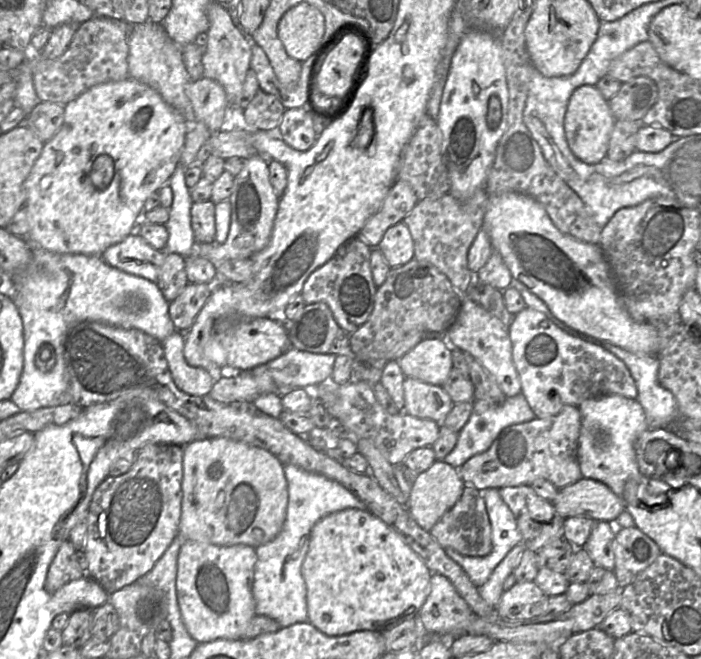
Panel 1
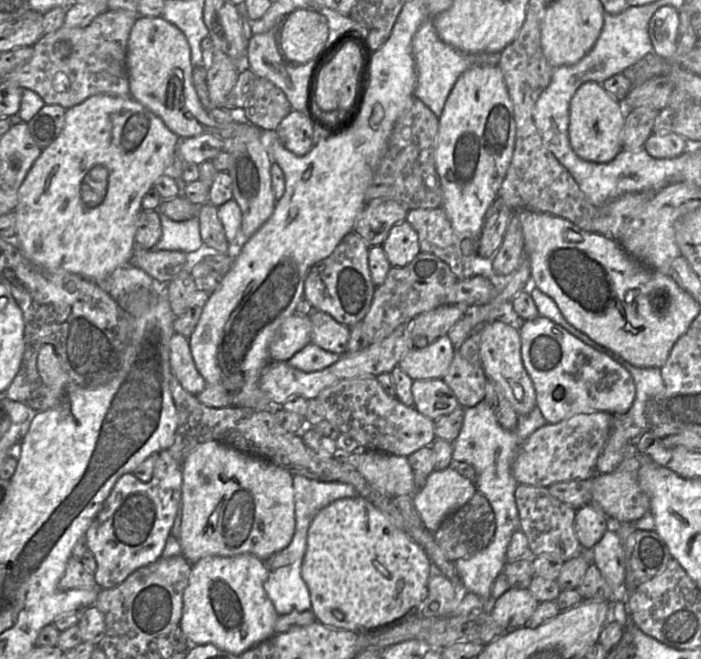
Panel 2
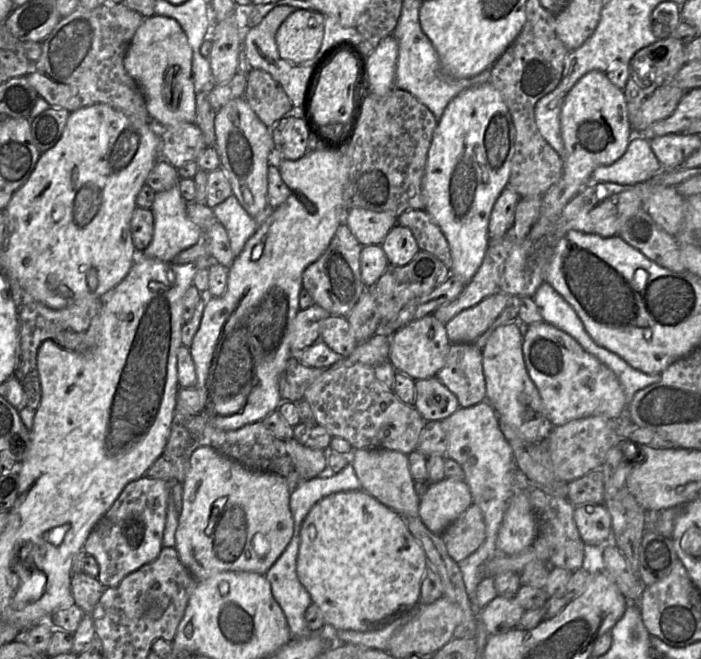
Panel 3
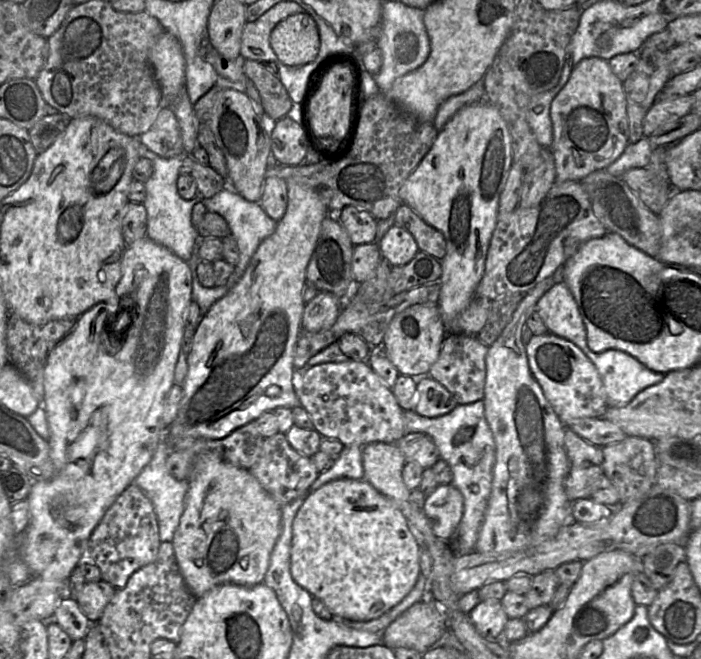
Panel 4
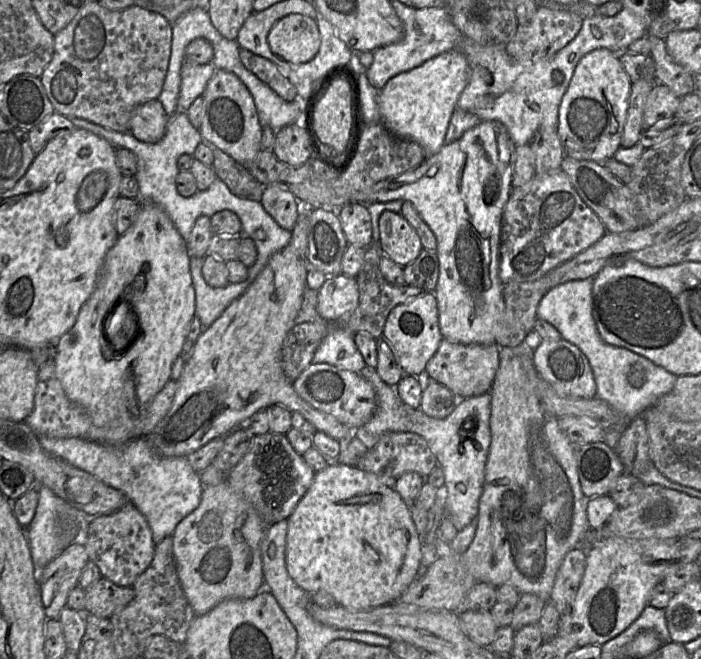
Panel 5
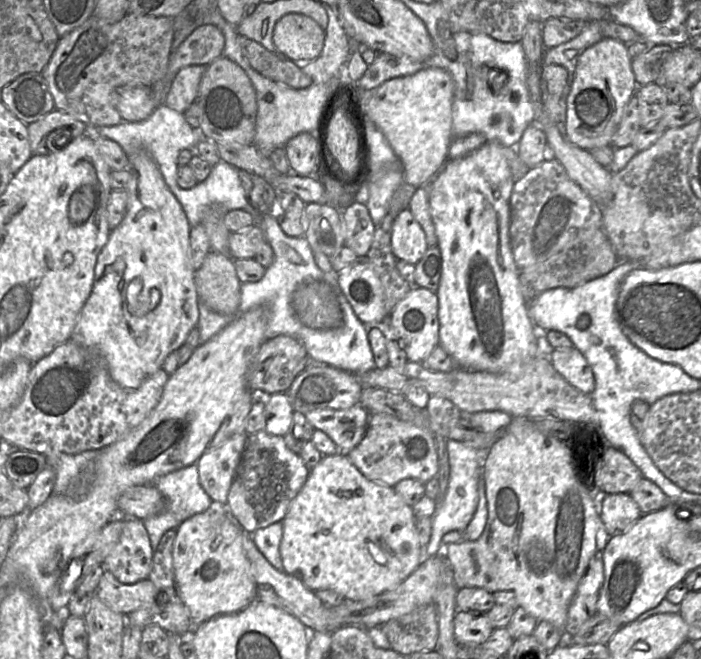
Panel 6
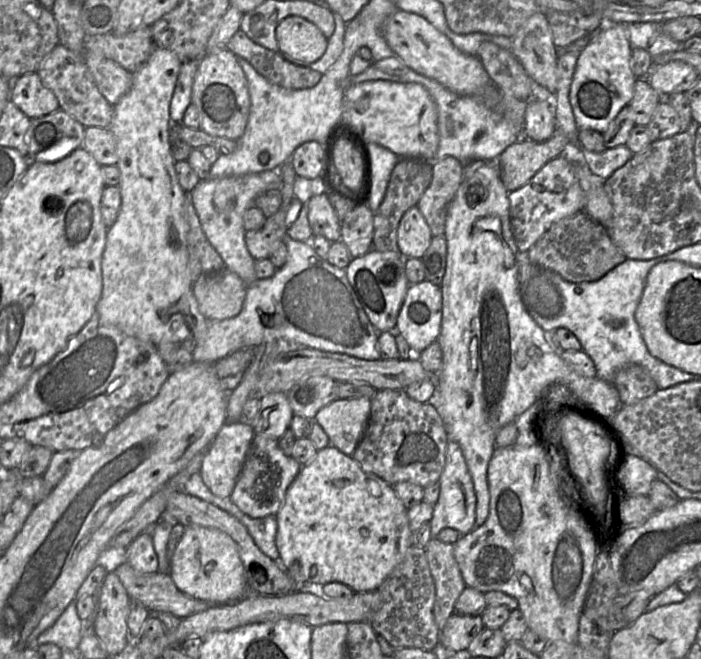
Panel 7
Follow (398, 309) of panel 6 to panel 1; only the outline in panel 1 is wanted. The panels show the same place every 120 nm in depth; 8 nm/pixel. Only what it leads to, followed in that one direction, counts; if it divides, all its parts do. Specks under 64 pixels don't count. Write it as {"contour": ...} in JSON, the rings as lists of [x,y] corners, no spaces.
{"contour":[[[428,335],[397,360],[406,377],[443,386],[452,368],[453,348],[445,335]]]}

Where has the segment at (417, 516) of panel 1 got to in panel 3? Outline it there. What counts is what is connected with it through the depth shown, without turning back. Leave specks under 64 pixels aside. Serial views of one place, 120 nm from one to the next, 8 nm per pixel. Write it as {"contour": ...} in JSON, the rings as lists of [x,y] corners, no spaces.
{"contour":[[[444,478],[429,483],[419,501],[419,518],[428,530],[441,535],[472,503],[472,495],[465,481]]]}

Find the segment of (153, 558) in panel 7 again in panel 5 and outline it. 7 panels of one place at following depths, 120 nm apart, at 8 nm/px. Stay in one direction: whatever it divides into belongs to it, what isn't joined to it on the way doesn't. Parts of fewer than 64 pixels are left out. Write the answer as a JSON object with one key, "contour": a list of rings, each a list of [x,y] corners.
{"contour":[[[129,501],[115,512],[95,516],[84,546],[89,561],[95,563],[102,577],[121,587],[132,587],[135,579],[150,565],[156,545],[146,518]]]}

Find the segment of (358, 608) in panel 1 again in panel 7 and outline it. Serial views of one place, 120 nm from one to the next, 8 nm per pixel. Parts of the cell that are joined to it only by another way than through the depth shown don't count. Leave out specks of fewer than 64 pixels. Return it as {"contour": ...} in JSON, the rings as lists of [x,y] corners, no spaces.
{"contour":[[[330,444],[318,450],[315,457],[302,466],[275,515],[275,543],[280,565],[295,581],[295,591],[317,588],[329,582],[343,583],[355,593],[374,591],[400,563],[408,547],[414,544],[407,510],[392,485],[365,472],[351,455]]]}

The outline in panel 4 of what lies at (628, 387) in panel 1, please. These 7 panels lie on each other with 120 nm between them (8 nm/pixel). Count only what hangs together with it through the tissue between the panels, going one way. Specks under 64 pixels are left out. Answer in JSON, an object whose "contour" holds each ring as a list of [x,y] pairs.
{"contour":[[[547,332],[533,335],[525,349],[533,377],[563,423],[577,418],[603,416],[608,405],[601,376],[579,347],[571,341]]]}

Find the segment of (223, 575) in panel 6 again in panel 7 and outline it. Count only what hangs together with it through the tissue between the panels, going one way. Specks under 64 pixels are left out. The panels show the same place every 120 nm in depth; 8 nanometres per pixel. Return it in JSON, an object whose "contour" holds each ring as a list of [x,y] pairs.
{"contour":[[[197,525],[185,527],[170,560],[169,574],[184,594],[212,605],[237,602],[247,592],[244,567],[235,542],[224,532]]]}

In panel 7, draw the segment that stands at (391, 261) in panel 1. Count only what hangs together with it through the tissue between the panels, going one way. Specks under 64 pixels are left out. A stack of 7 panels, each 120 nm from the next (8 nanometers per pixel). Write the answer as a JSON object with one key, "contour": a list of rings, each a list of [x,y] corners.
{"contour":[[[417,206],[408,209],[400,220],[397,244],[405,257],[421,259],[432,240],[431,230]]]}

